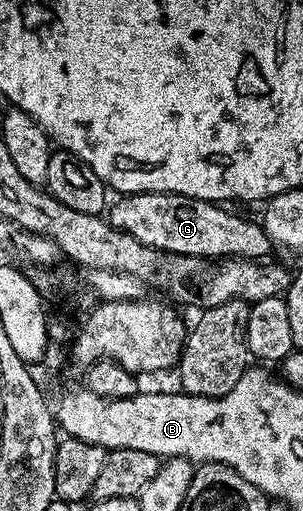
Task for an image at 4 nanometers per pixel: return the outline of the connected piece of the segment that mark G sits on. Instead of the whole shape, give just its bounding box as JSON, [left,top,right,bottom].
[107,191,275,261]

